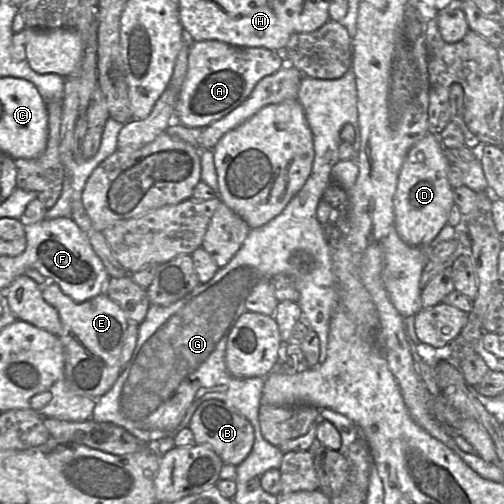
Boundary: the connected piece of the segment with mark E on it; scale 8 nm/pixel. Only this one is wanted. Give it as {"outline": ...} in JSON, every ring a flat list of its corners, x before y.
{"outline":[[47,282,41,291,43,299,59,314,61,330,58,337,65,357,66,384,81,396,98,399,111,389,121,374,120,354,128,327,124,312,105,293,76,302,54,282]]}

